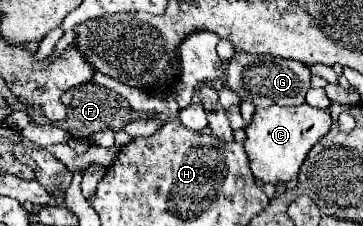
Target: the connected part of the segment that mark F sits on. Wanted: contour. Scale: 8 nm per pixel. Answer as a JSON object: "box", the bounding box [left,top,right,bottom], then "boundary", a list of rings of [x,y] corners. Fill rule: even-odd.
{"box":[60,84,130,140],"boundary":[[[82,84],[76,88],[70,88],[68,92],[64,92],[64,106],[68,108],[68,118],[66,122],[62,122],[60,126],[72,134],[78,140],[86,140],[96,132],[102,132],[106,128],[112,128],[114,132],[122,130],[128,122],[130,122],[130,106],[124,98],[120,98],[116,92],[98,86],[98,84]]]}

